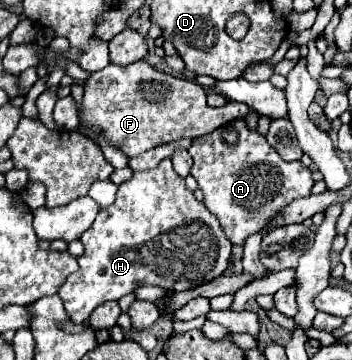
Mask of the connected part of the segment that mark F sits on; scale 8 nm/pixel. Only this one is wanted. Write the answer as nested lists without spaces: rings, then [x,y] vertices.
[[[144,60],[128,66],[108,64],[104,70],[94,72],[84,86],[80,110],[82,122],[102,128],[106,140],[120,148],[126,156],[136,156],[144,150],[180,138],[204,136],[236,118],[244,120],[248,114],[250,108],[238,102],[226,102],[222,108],[210,108],[202,86],[192,80],[160,72]]]

